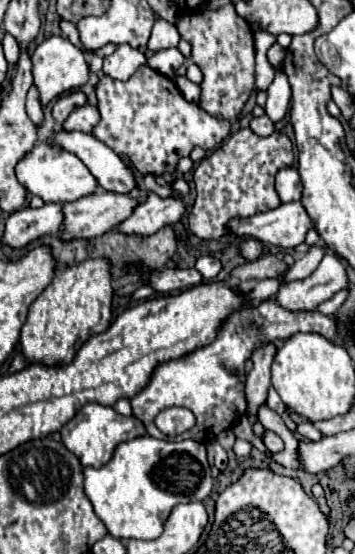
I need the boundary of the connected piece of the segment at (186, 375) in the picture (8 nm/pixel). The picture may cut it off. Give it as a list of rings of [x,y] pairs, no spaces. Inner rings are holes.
[[[274,299],[262,303],[260,307],[242,307],[240,311],[234,311],[232,315],[228,315],[228,319],[218,327],[218,333],[214,337],[212,343],[204,345],[204,347],[198,347],[194,349],[192,353],[188,355],[182,355],[178,359],[170,359],[170,361],[164,361],[160,363],[154,371],[152,371],[152,377],[148,381],[148,385],[136,393],[130,403],[132,403],[132,411],[134,411],[134,417],[138,417],[144,425],[146,425],[146,433],[150,437],[156,437],[156,439],[162,439],[166,435],[162,435],[158,431],[158,427],[154,425],[154,417],[168,409],[168,407],[188,407],[194,415],[196,415],[196,425],[192,427],[190,433],[184,435],[194,439],[194,441],[200,441],[200,443],[208,443],[212,441],[218,433],[230,429],[244,413],[246,413],[246,399],[244,399],[244,361],[250,357],[250,353],[254,351],[254,345],[262,345],[262,337],[258,337],[258,329],[262,329],[262,337],[270,337],[270,341],[276,341],[276,339],[288,339],[292,337],[294,333],[298,331],[310,331],[310,333],[320,333],[324,335],[326,339],[334,339],[338,335],[336,331],[336,323],[332,317],[326,317],[326,315],[320,315],[318,311],[302,311],[302,313],[286,313],[286,309],[274,305]],[[230,371],[238,371],[238,375],[230,375]]]

